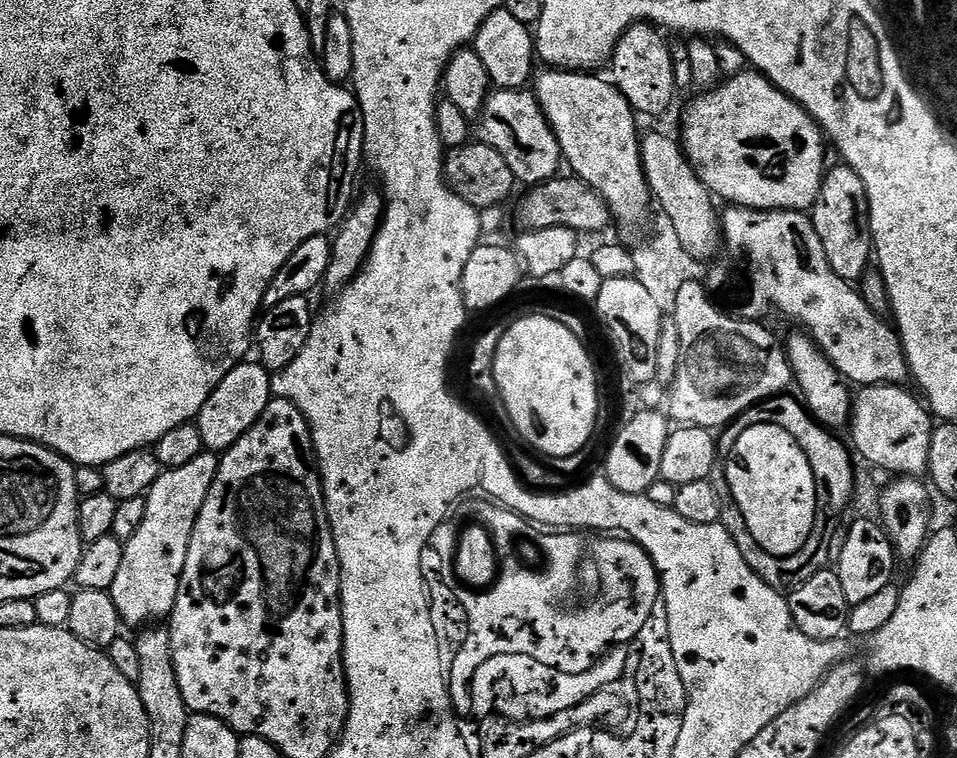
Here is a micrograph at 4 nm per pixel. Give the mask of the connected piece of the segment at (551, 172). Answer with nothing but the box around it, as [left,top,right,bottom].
[474,91,562,186]

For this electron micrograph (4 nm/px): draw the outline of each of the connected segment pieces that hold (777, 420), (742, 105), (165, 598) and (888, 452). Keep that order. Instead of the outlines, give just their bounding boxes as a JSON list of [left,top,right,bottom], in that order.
[[716,398,854,488],[684,70,826,213],[110,450,220,626],[850,384,932,478]]

